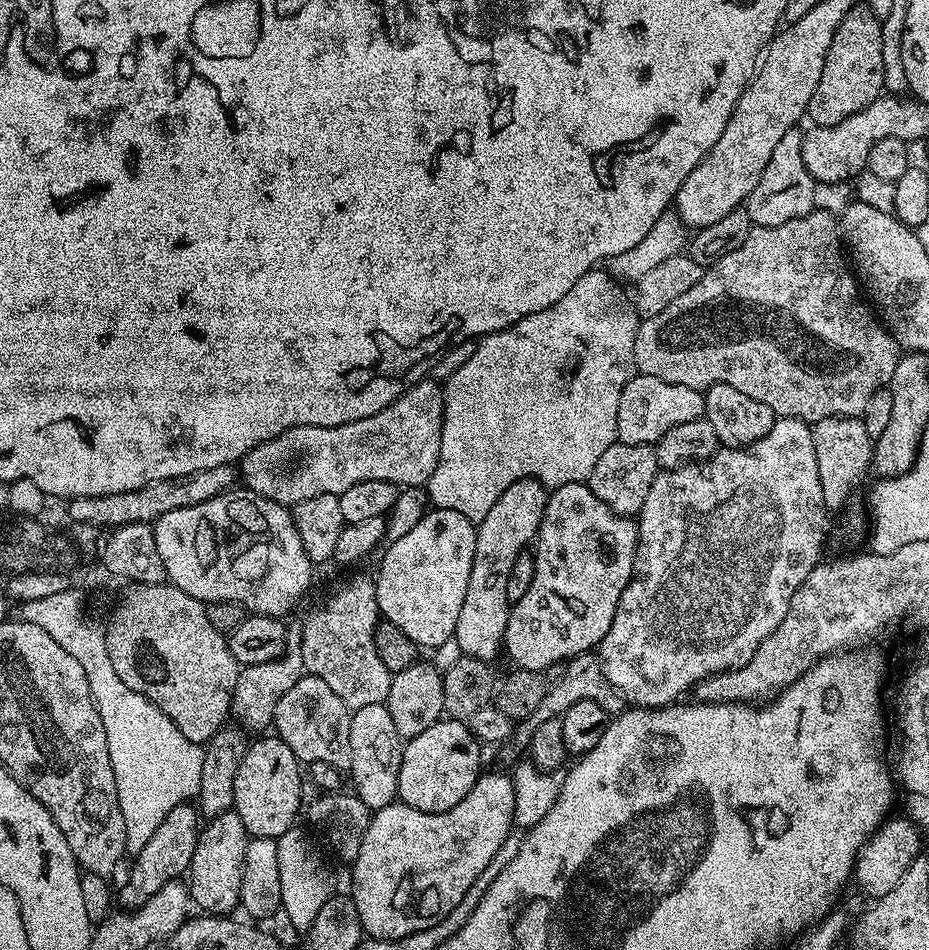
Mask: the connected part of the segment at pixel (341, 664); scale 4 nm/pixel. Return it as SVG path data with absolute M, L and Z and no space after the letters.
M356 576L346 581L325 602L324 608L310 613L300 632L305 673L322 678L350 710L383 704L390 694L394 674L386 670L382 658L378 658L378 650L374 650L376 625L381 619L375 583L369 577L367 580Z

